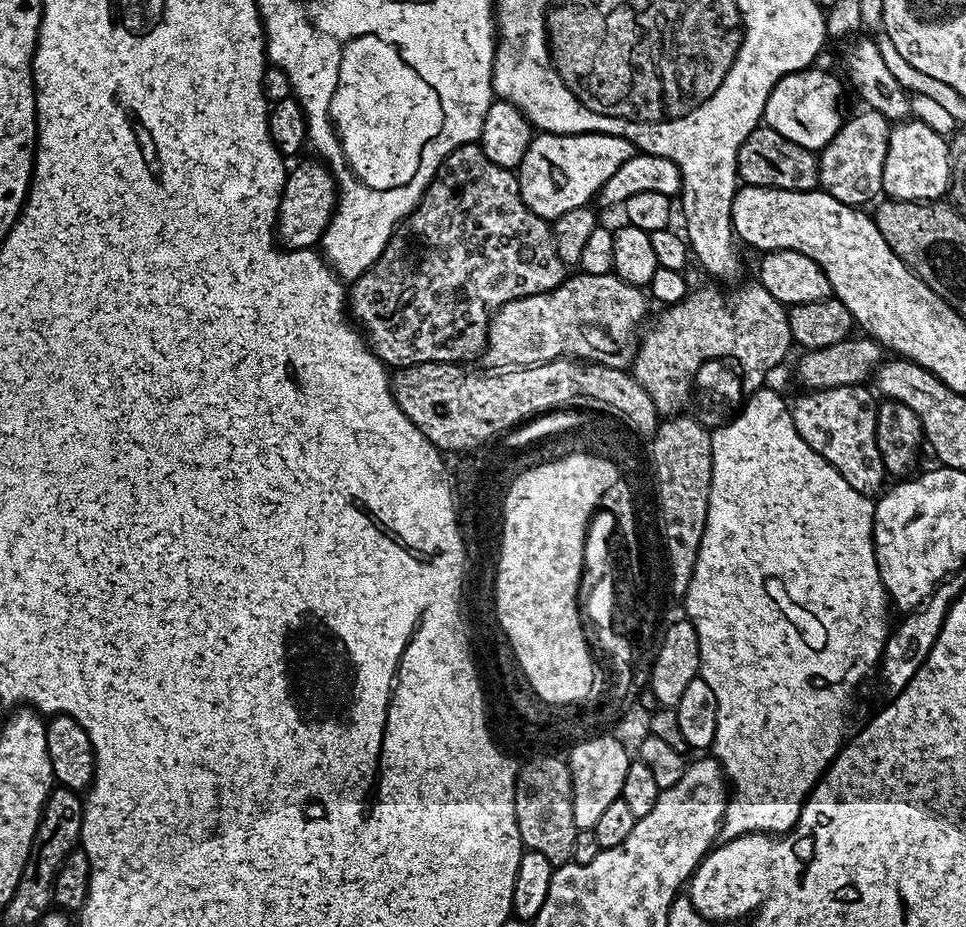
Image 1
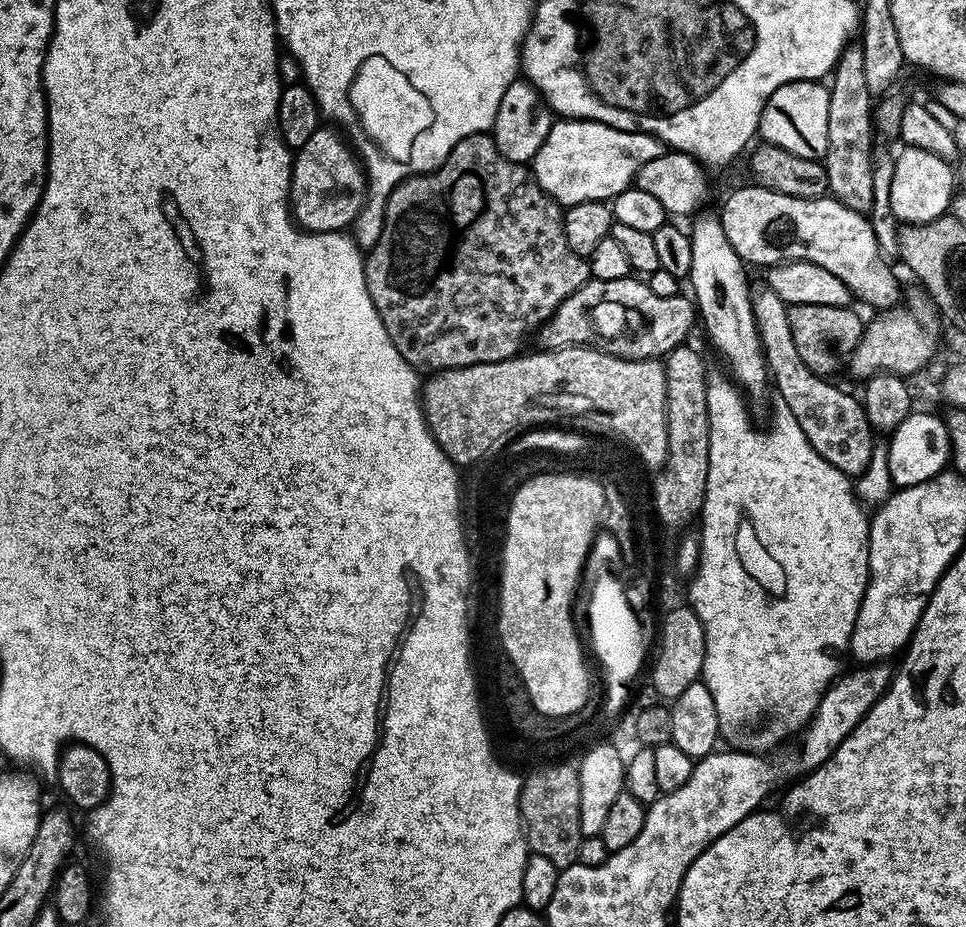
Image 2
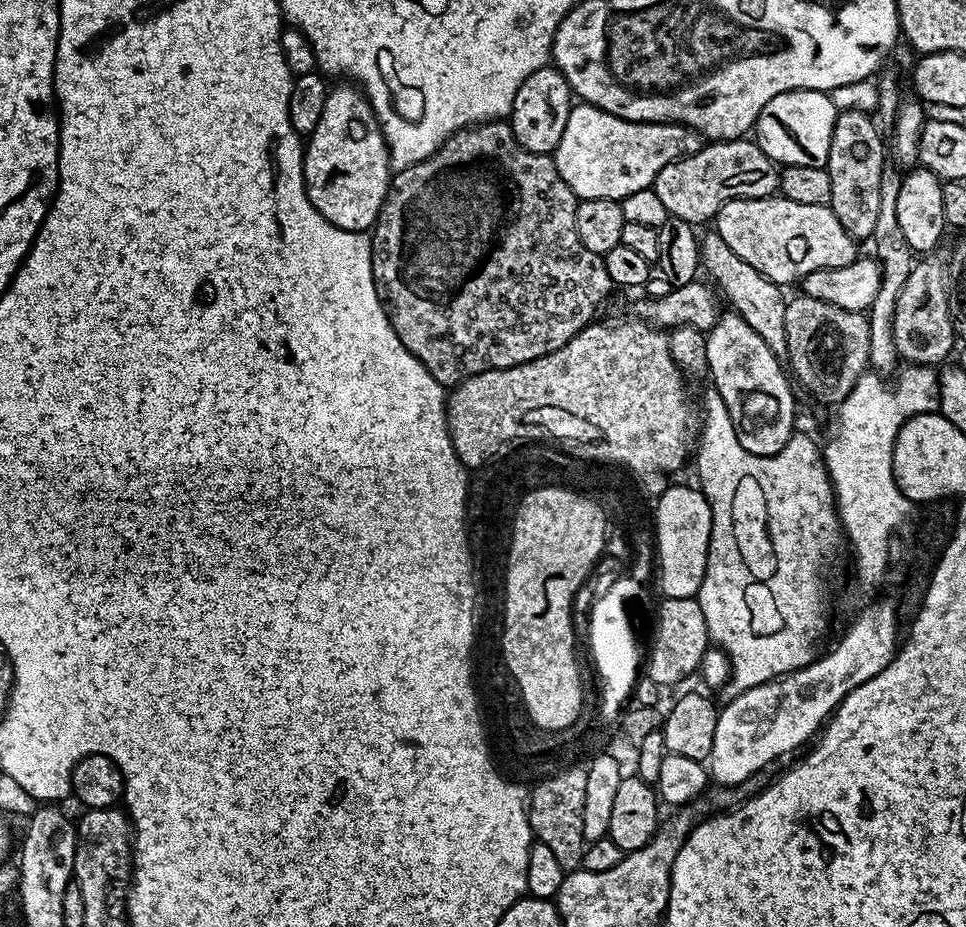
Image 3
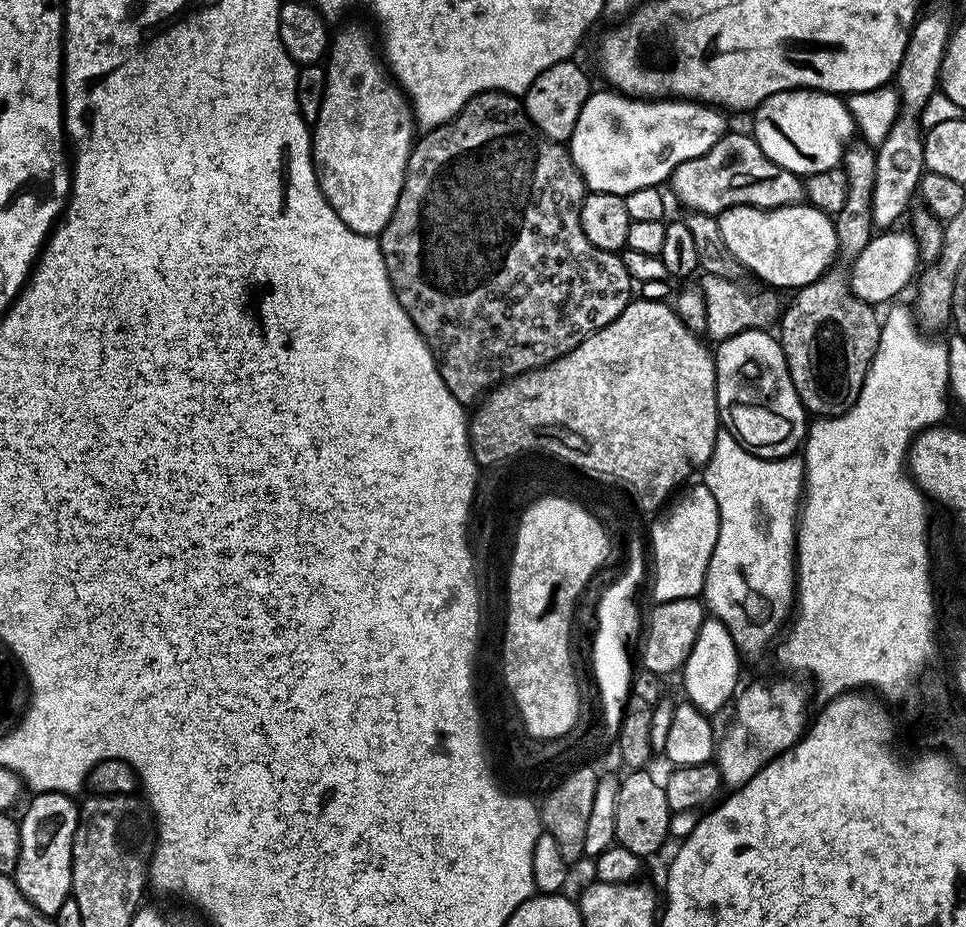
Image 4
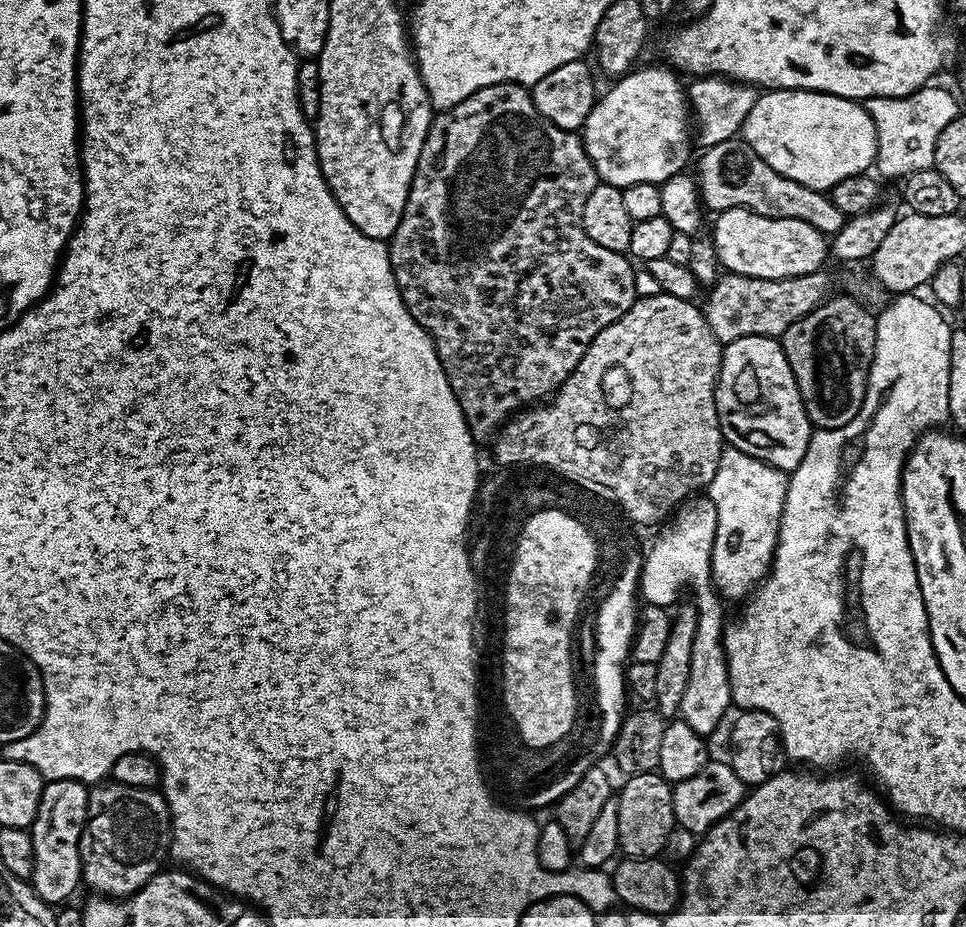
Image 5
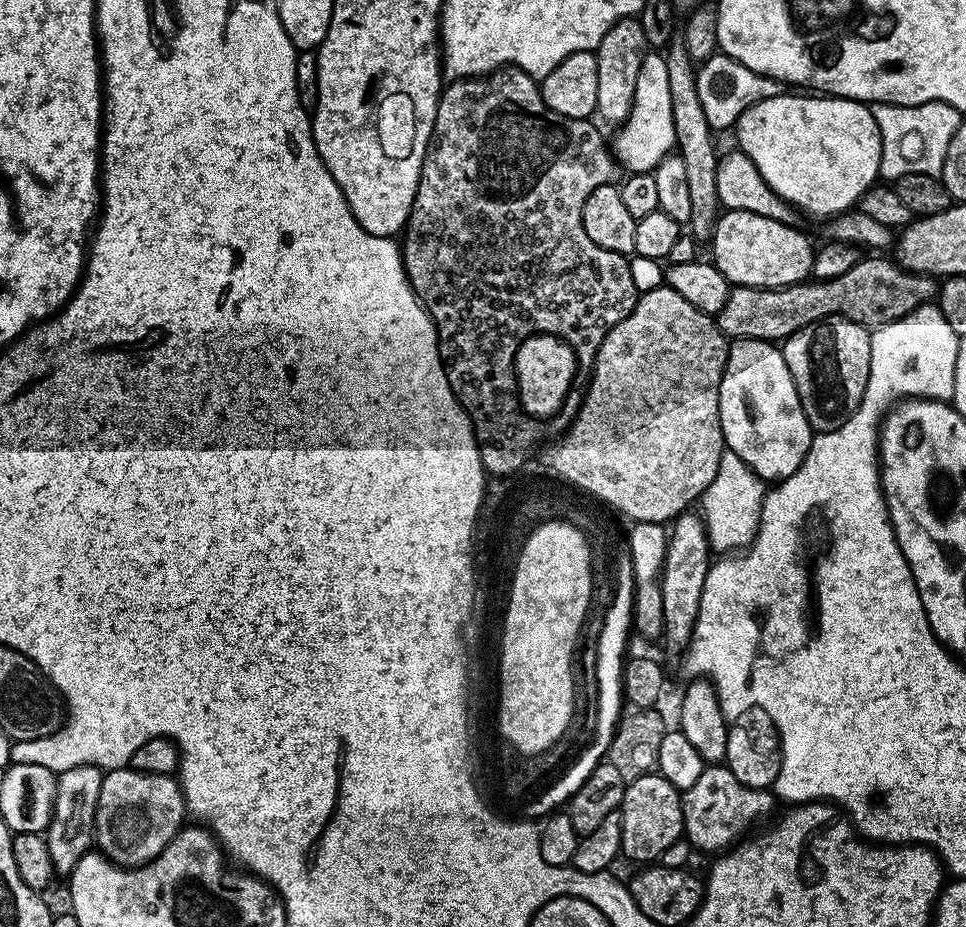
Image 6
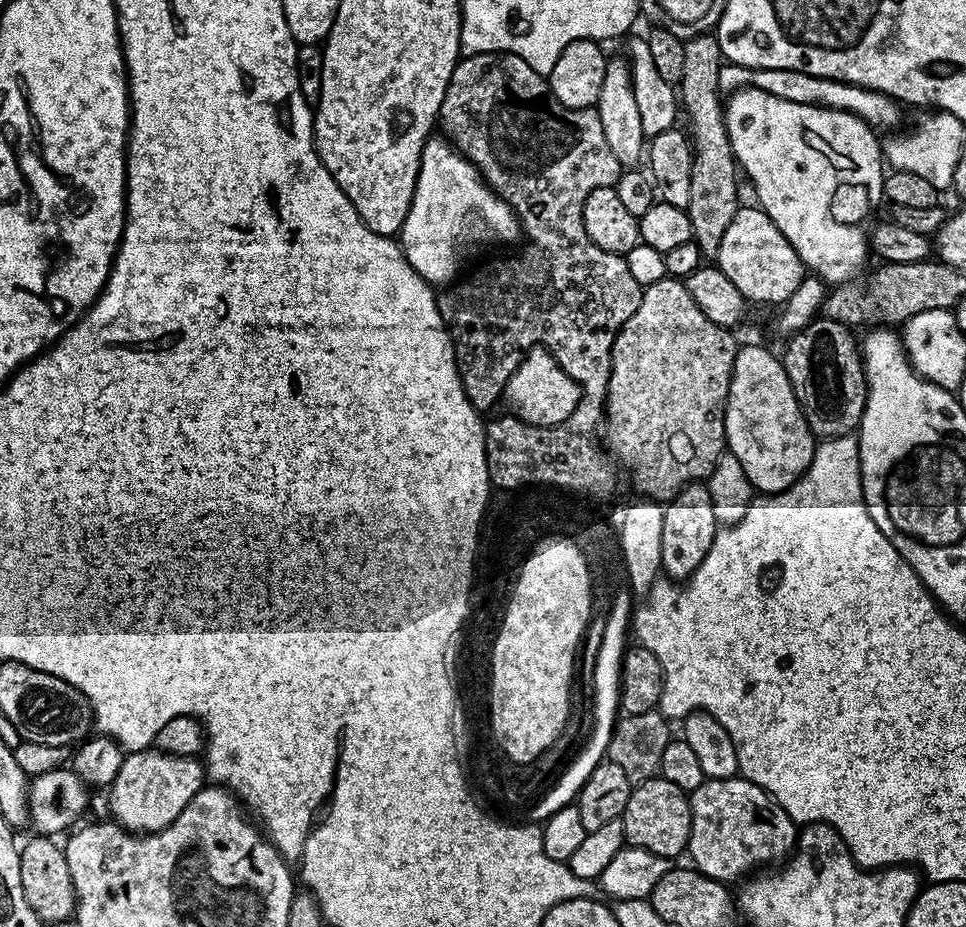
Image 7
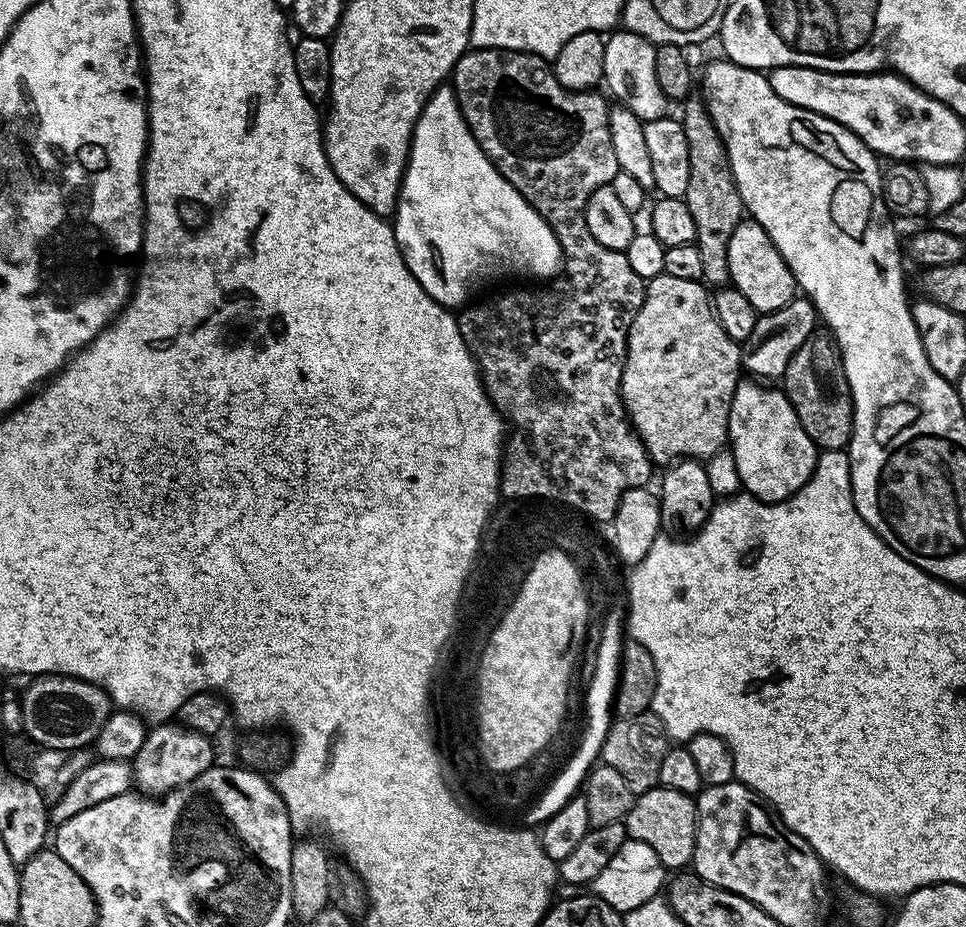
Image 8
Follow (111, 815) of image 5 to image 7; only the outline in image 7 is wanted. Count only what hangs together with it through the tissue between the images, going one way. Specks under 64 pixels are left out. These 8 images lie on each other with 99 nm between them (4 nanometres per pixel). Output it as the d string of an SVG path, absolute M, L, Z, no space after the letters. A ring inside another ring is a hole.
M145 750L125 755L118 774L110 785L112 793L108 804L112 807L111 819L128 832L147 834L160 832L198 794L206 784L206 769L197 757L175 756L169 752Z

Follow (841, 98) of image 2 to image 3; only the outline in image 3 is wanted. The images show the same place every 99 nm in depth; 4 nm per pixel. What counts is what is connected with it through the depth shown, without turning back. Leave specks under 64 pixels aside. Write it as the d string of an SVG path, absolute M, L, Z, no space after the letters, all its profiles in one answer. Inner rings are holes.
M862 108L837 111L826 165L830 174L830 207L844 229L857 242L867 241L874 234L881 207L882 172L885 165L886 140L875 119Z

